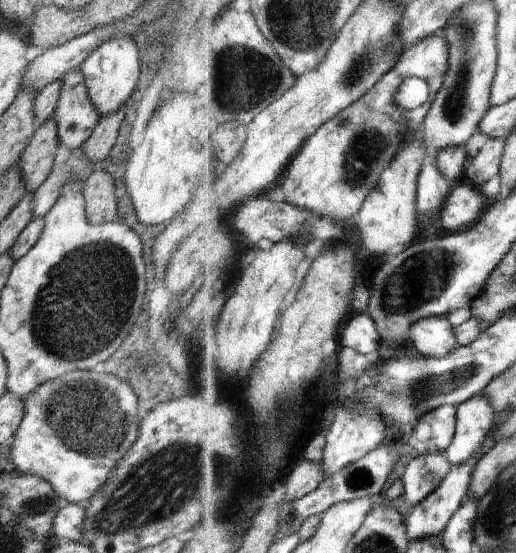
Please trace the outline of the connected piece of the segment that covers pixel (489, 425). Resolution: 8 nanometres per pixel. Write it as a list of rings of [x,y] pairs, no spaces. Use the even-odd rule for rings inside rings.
[[[483,394],[458,407],[456,440],[447,453],[453,465],[471,460],[483,449],[497,425],[496,418],[495,407]]]

